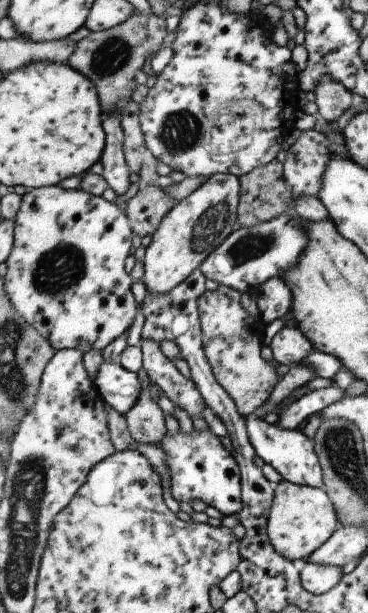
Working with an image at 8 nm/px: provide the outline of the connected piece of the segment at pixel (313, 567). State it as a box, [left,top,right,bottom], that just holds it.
[299,562,344,596]

